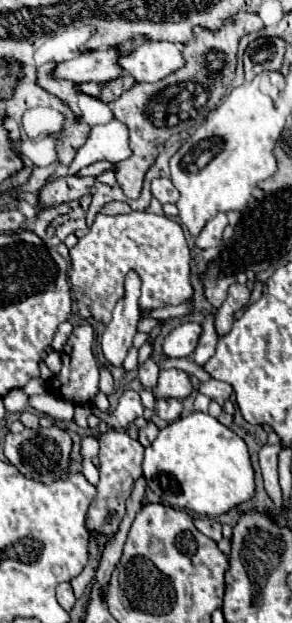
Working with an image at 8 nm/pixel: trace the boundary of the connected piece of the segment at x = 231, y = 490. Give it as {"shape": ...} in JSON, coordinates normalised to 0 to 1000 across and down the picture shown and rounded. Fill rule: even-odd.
{"shape":[[[654,663],[640,669],[620,669],[579,679],[565,689],[551,689],[538,705],[497,721],[490,762],[503,769],[510,785],[538,791],[558,801],[558,807],[599,817],[668,820],[709,830],[764,827],[784,817],[853,804],[873,791],[873,759],[860,750],[860,734],[839,708],[798,689],[757,682],[716,663]]]}

